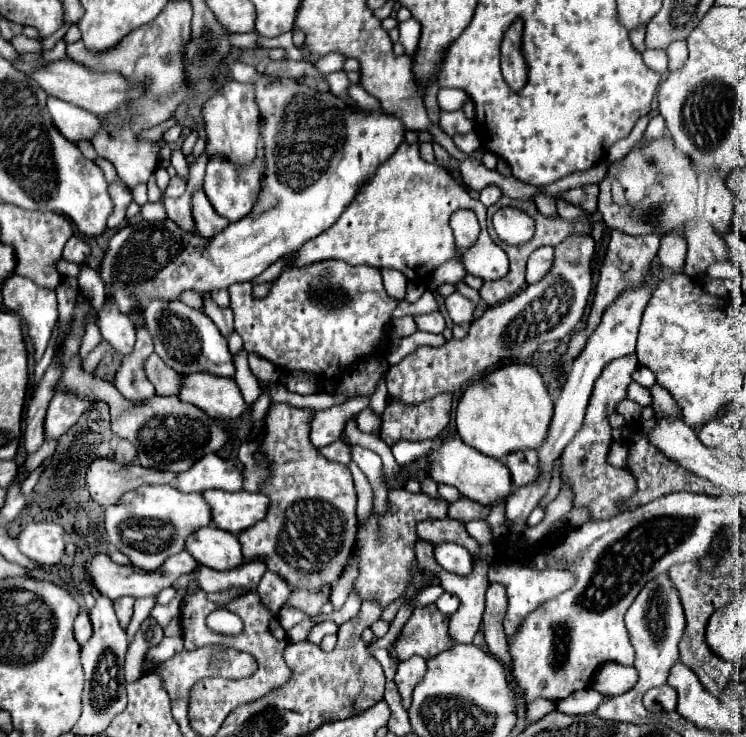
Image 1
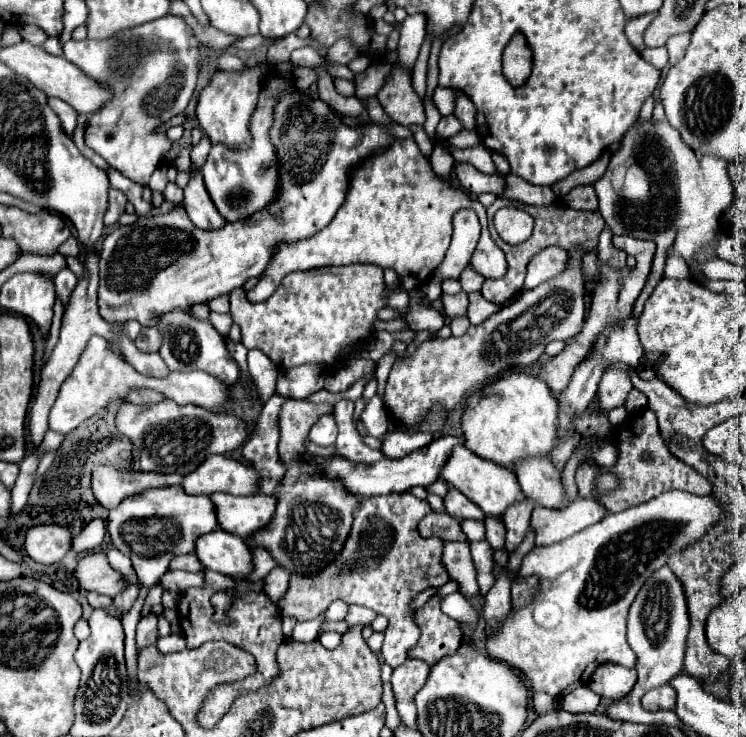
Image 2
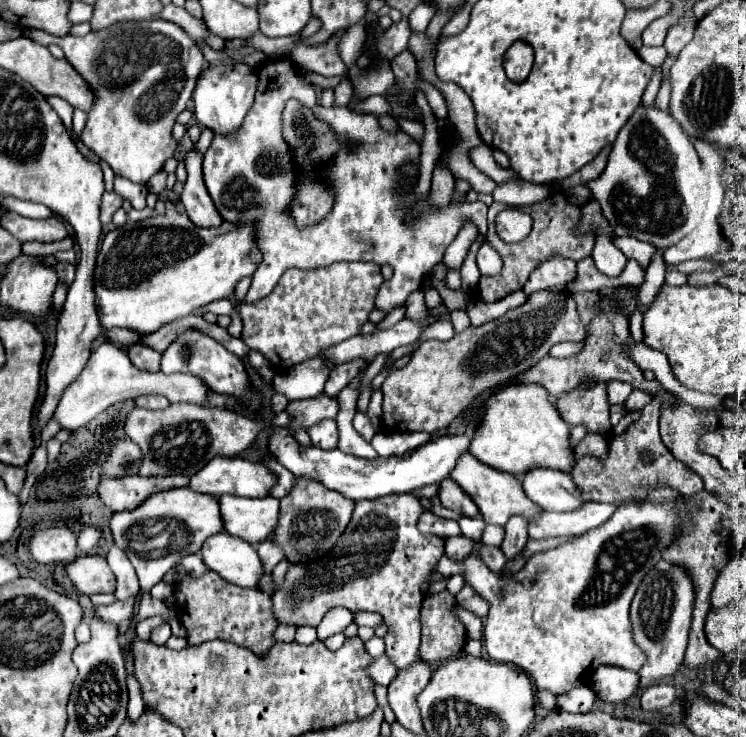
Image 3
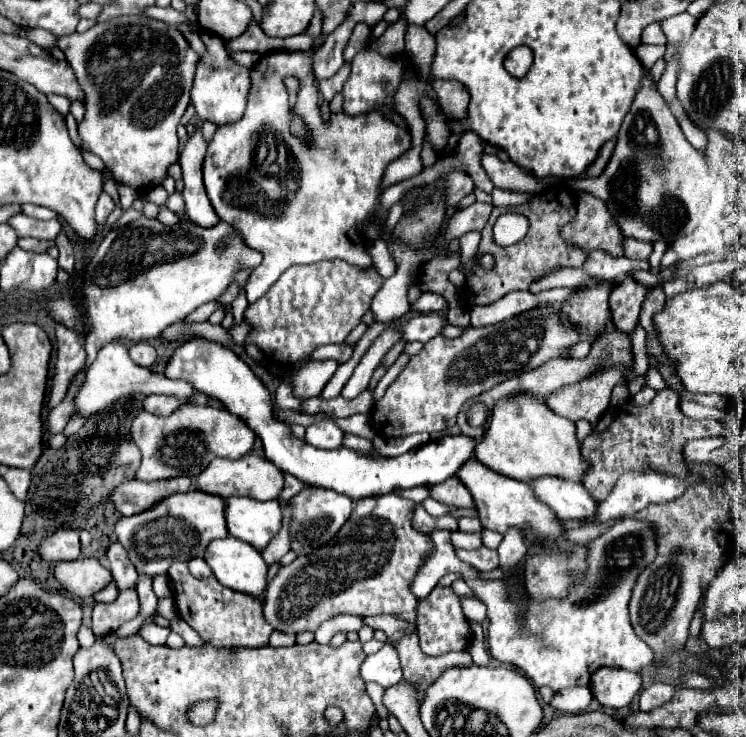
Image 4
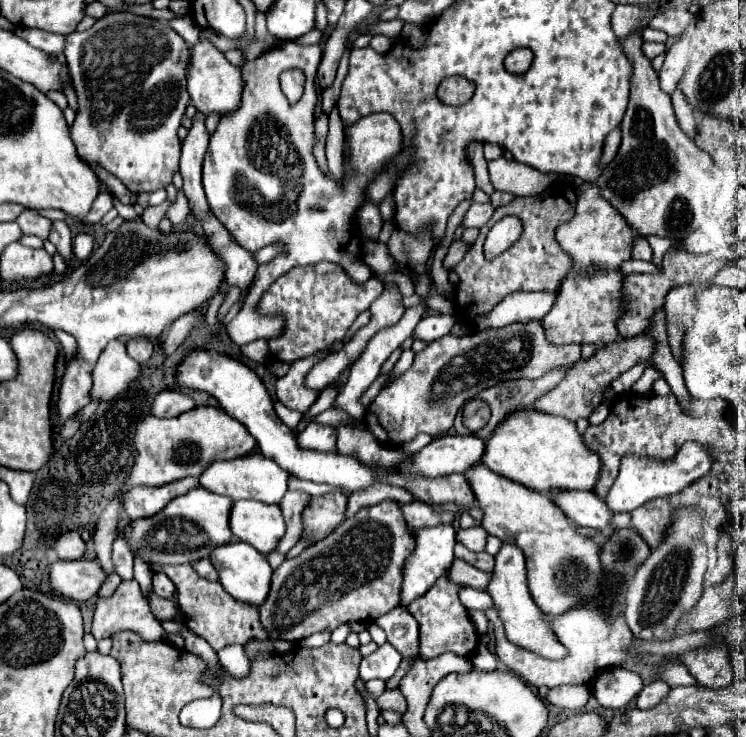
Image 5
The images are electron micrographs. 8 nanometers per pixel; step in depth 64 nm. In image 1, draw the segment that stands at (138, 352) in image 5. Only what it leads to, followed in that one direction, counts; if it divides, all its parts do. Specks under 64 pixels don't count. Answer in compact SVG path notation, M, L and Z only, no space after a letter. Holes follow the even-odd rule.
M108 308L108 312L100 310L100 332L104 340L110 342L116 352L120 352L122 356L132 354L136 328L132 326L128 316L120 316L116 308ZM150 354L144 360L144 374L154 384L154 388L156 388L158 394L176 394L178 388L180 388L182 374L174 372L172 368L168 368L160 360L160 356L156 356L156 354Z

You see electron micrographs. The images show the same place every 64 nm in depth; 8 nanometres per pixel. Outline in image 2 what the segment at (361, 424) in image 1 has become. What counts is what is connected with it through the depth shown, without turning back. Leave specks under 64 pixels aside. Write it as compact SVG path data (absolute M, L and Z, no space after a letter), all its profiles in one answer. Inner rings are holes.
M374 396L368 404L366 404L366 410L362 412L360 420L364 422L366 430L370 432L370 436L382 436L386 430L388 430L388 424L390 424L390 418L388 418L388 412L384 408L384 402L380 396Z

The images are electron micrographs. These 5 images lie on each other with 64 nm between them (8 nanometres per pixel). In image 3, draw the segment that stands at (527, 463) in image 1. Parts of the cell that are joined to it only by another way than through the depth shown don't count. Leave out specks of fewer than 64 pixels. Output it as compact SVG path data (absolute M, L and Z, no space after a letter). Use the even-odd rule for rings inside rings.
M540 468L540 472L528 472L528 476L522 480L522 486L532 502L550 512L572 512L586 504L572 476L564 472Z

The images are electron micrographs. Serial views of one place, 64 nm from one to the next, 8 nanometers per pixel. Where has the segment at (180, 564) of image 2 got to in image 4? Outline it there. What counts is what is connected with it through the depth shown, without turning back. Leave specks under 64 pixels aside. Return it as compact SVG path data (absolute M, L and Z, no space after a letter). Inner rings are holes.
M196 557L196 560L188 562L188 568L190 573L196 578L208 578L212 574L210 566L206 564L204 558Z

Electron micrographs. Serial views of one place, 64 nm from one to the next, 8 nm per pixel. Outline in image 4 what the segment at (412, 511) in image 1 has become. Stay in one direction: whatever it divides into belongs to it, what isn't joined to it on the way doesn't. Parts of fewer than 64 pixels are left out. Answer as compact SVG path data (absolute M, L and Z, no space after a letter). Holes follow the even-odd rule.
M396 494L360 500L330 542L282 566L270 580L264 598L264 618L268 624L286 634L300 634L306 630L314 632L324 620L338 614L360 618L396 614L416 622L418 600L410 592L410 584L420 564L432 554L432 542L426 533L410 526L412 508L414 502ZM416 632L404 634L404 638L396 644L396 650L400 652L400 662L404 676L402 680L408 684L414 684L418 694L418 706L424 700L426 688L436 682L436 678L448 670L448 668L468 668L472 666L472 658L466 650L451 651L437 657L426 656L418 646Z

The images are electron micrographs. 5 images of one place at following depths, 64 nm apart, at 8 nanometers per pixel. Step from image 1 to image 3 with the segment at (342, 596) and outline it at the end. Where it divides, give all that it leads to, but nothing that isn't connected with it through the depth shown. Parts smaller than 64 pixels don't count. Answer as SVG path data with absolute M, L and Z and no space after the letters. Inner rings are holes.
M332 608L324 620L316 626L316 632L318 632L318 640L324 642L326 638L338 634L338 632L344 632L350 624L354 622L354 614L346 608Z

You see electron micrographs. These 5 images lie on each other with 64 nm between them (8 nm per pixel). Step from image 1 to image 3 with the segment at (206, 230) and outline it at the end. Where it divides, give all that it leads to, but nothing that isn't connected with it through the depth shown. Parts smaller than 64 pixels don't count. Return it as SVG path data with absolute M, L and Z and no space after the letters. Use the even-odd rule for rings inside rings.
M192 146L184 156L184 164L186 164L188 178L186 178L184 192L182 192L182 204L186 208L188 218L196 226L218 228L224 220L216 212L216 206L212 204L212 198L208 196L208 190L204 186L204 180L202 180L202 154Z

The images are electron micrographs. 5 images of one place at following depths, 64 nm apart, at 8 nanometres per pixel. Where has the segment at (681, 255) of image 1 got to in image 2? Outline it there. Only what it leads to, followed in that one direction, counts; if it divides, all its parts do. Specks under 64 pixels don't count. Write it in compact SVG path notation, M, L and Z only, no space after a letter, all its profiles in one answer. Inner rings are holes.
M668 254L668 258L666 258L666 268L664 268L664 276L666 276L666 278L676 278L676 280L690 278L690 270L688 270L686 260Z

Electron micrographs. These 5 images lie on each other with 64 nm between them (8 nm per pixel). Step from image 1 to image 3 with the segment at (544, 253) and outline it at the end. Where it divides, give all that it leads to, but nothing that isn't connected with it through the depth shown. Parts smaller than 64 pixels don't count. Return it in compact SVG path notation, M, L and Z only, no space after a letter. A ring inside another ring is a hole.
M560 256L544 262L536 272L532 272L532 278L528 278L524 292L532 294L538 290L548 288L560 288L576 280L576 264L572 260L560 260Z

